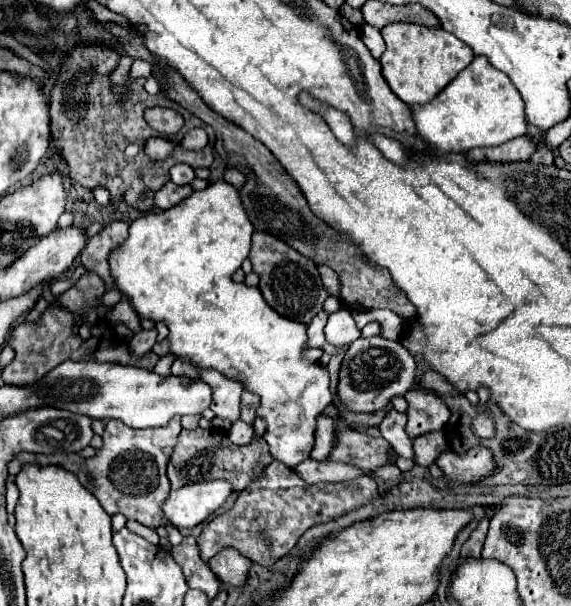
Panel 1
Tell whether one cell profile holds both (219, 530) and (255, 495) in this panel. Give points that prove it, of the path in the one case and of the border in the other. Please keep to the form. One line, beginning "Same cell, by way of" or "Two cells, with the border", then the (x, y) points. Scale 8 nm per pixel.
Same cell, by way of (225, 522)

